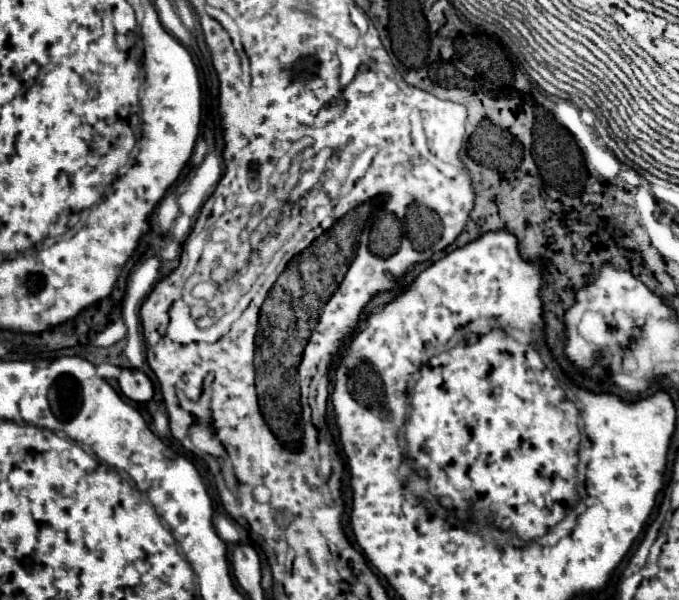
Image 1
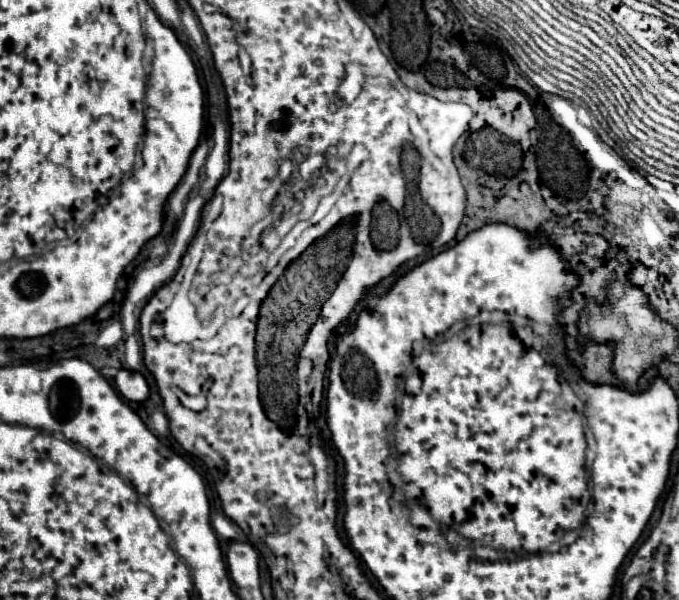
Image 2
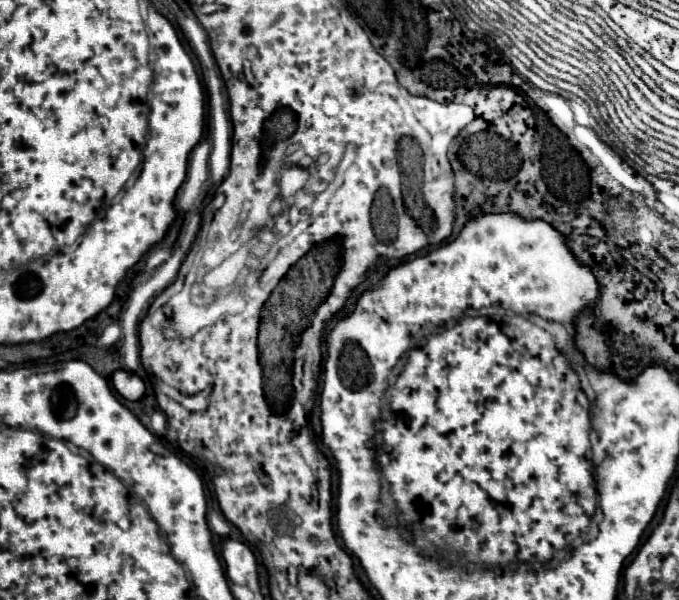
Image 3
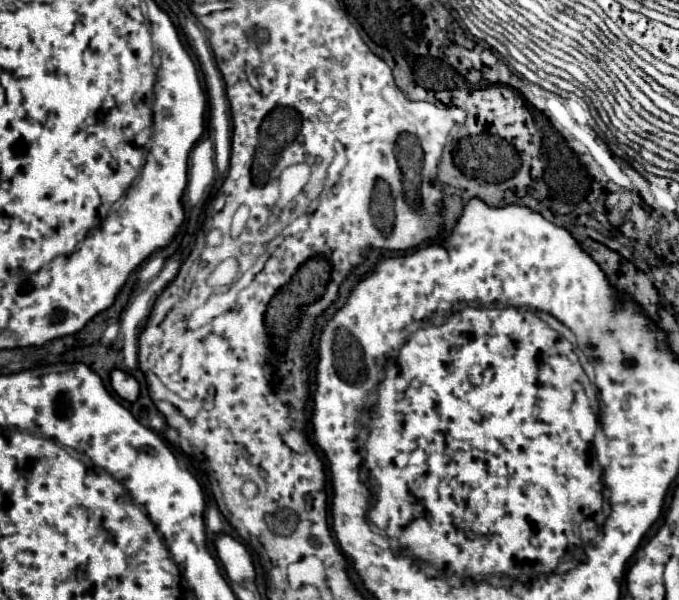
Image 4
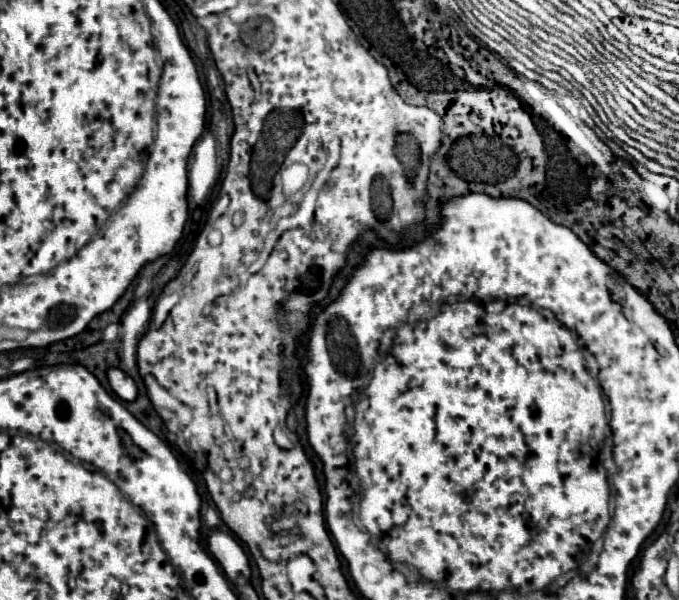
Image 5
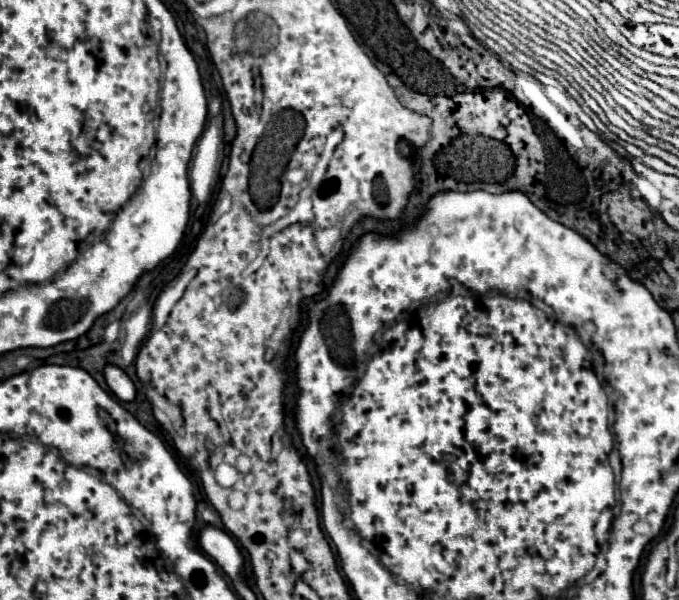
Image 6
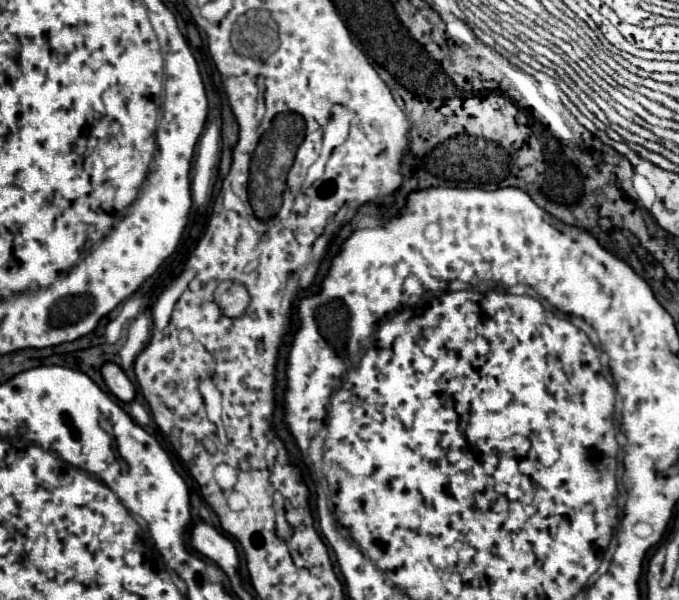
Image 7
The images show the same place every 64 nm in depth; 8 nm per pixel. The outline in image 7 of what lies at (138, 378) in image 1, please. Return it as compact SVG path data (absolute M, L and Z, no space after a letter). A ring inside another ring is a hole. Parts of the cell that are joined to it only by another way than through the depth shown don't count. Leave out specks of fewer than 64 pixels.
M108 362L102 366L102 378L108 386L108 390L122 402L132 402L134 400L134 386L132 382L128 380L128 376L122 372L120 366Z

